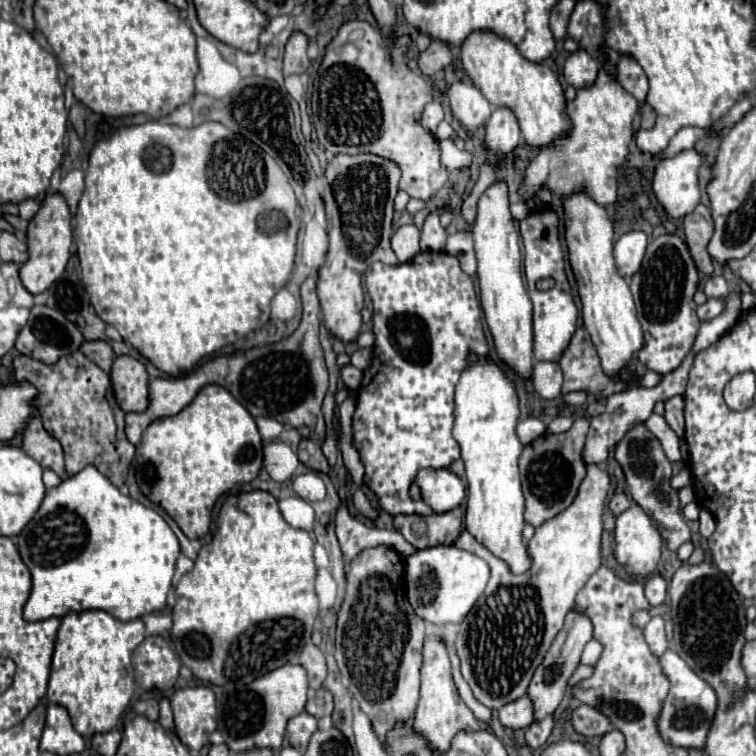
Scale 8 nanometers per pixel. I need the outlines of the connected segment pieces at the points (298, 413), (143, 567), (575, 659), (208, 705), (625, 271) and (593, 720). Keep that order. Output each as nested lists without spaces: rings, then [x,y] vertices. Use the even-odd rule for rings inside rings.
[[[309,276],[301,284],[301,300],[303,300],[303,320],[299,328],[289,336],[275,344],[267,344],[261,348],[251,348],[245,352],[235,352],[231,356],[217,356],[205,364],[201,364],[195,372],[185,378],[155,378],[149,382],[149,408],[141,414],[127,414],[125,432],[131,444],[139,444],[143,430],[161,416],[173,416],[181,412],[195,394],[207,384],[219,384],[227,388],[235,400],[239,400],[253,416],[275,418],[281,424],[289,424],[293,428],[309,426],[315,428],[319,422],[319,430],[325,428],[321,402],[327,392],[329,372],[323,358],[323,348],[319,342],[319,298],[315,292],[315,276]]]
[[[87,466],[57,488],[47,490],[39,512],[27,528],[15,536],[15,544],[33,576],[31,596],[23,610],[23,616],[29,622],[51,616],[63,618],[69,612],[83,610],[105,610],[123,622],[141,618],[149,612],[159,612],[167,604],[175,562],[181,552],[179,540],[163,516],[121,494],[95,466]]]
[[[575,606],[567,612],[565,616],[565,624],[563,628],[559,630],[559,634],[555,636],[555,640],[551,642],[543,662],[539,664],[539,668],[535,670],[535,676],[529,684],[529,690],[527,694],[531,696],[533,700],[533,706],[535,706],[535,720],[543,720],[545,716],[553,714],[555,708],[559,706],[559,702],[563,700],[565,696],[565,690],[567,690],[567,682],[569,678],[573,676],[573,672],[577,670],[579,666],[579,658],[581,658],[581,652],[583,652],[583,646],[593,638],[593,624],[589,620],[589,616],[585,616],[583,612],[579,612]]]
[[[209,686],[175,690],[171,708],[179,740],[187,748],[201,750],[207,744],[209,734],[217,728],[217,702],[213,690]]]
[[[627,232],[617,240],[615,262],[623,278],[631,278],[639,270],[641,260],[645,256],[645,246],[647,246],[645,232]]]
[[[589,704],[577,706],[573,710],[571,722],[573,722],[573,728],[583,736],[603,736],[613,730],[613,724],[609,722],[609,718]]]

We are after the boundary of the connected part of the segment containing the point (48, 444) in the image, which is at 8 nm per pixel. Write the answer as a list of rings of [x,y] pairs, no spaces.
[[[35,414],[25,430],[25,438],[23,438],[23,450],[37,460],[43,468],[53,470],[55,474],[59,474],[61,478],[67,478],[65,474],[65,466],[63,466],[63,448],[59,444],[59,440],[47,436],[47,432],[43,430],[41,418],[39,414]]]

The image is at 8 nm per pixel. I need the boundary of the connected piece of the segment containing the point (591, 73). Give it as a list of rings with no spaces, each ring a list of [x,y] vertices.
[[[583,50],[573,52],[563,68],[563,76],[565,82],[575,86],[575,88],[587,88],[595,82],[597,76],[597,60],[593,56],[589,56]]]

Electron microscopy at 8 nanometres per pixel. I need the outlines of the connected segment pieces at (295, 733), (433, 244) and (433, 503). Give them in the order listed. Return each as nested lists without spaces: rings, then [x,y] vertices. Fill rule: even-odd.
[[[301,712],[297,716],[293,716],[287,724],[287,736],[289,736],[289,742],[293,748],[297,748],[301,754],[307,750],[307,744],[309,744],[309,738],[311,734],[317,730],[317,720],[315,716],[307,714],[307,712]]]
[[[431,212],[425,220],[425,242],[421,242],[421,250],[443,252],[445,250],[447,232],[439,224],[439,212]]]
[[[425,468],[417,474],[415,484],[421,488],[421,496],[433,512],[449,512],[465,498],[463,478],[453,474],[449,468]]]

